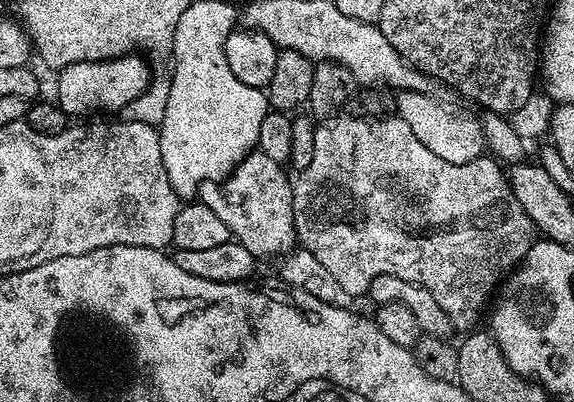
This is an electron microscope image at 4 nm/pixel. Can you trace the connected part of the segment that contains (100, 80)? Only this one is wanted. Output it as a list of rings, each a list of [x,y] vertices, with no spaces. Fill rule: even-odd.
[[[133,53],[112,60],[70,64],[57,74],[56,103],[72,117],[96,111],[125,110],[146,92],[152,80],[152,72],[141,59],[144,60],[139,54]]]

